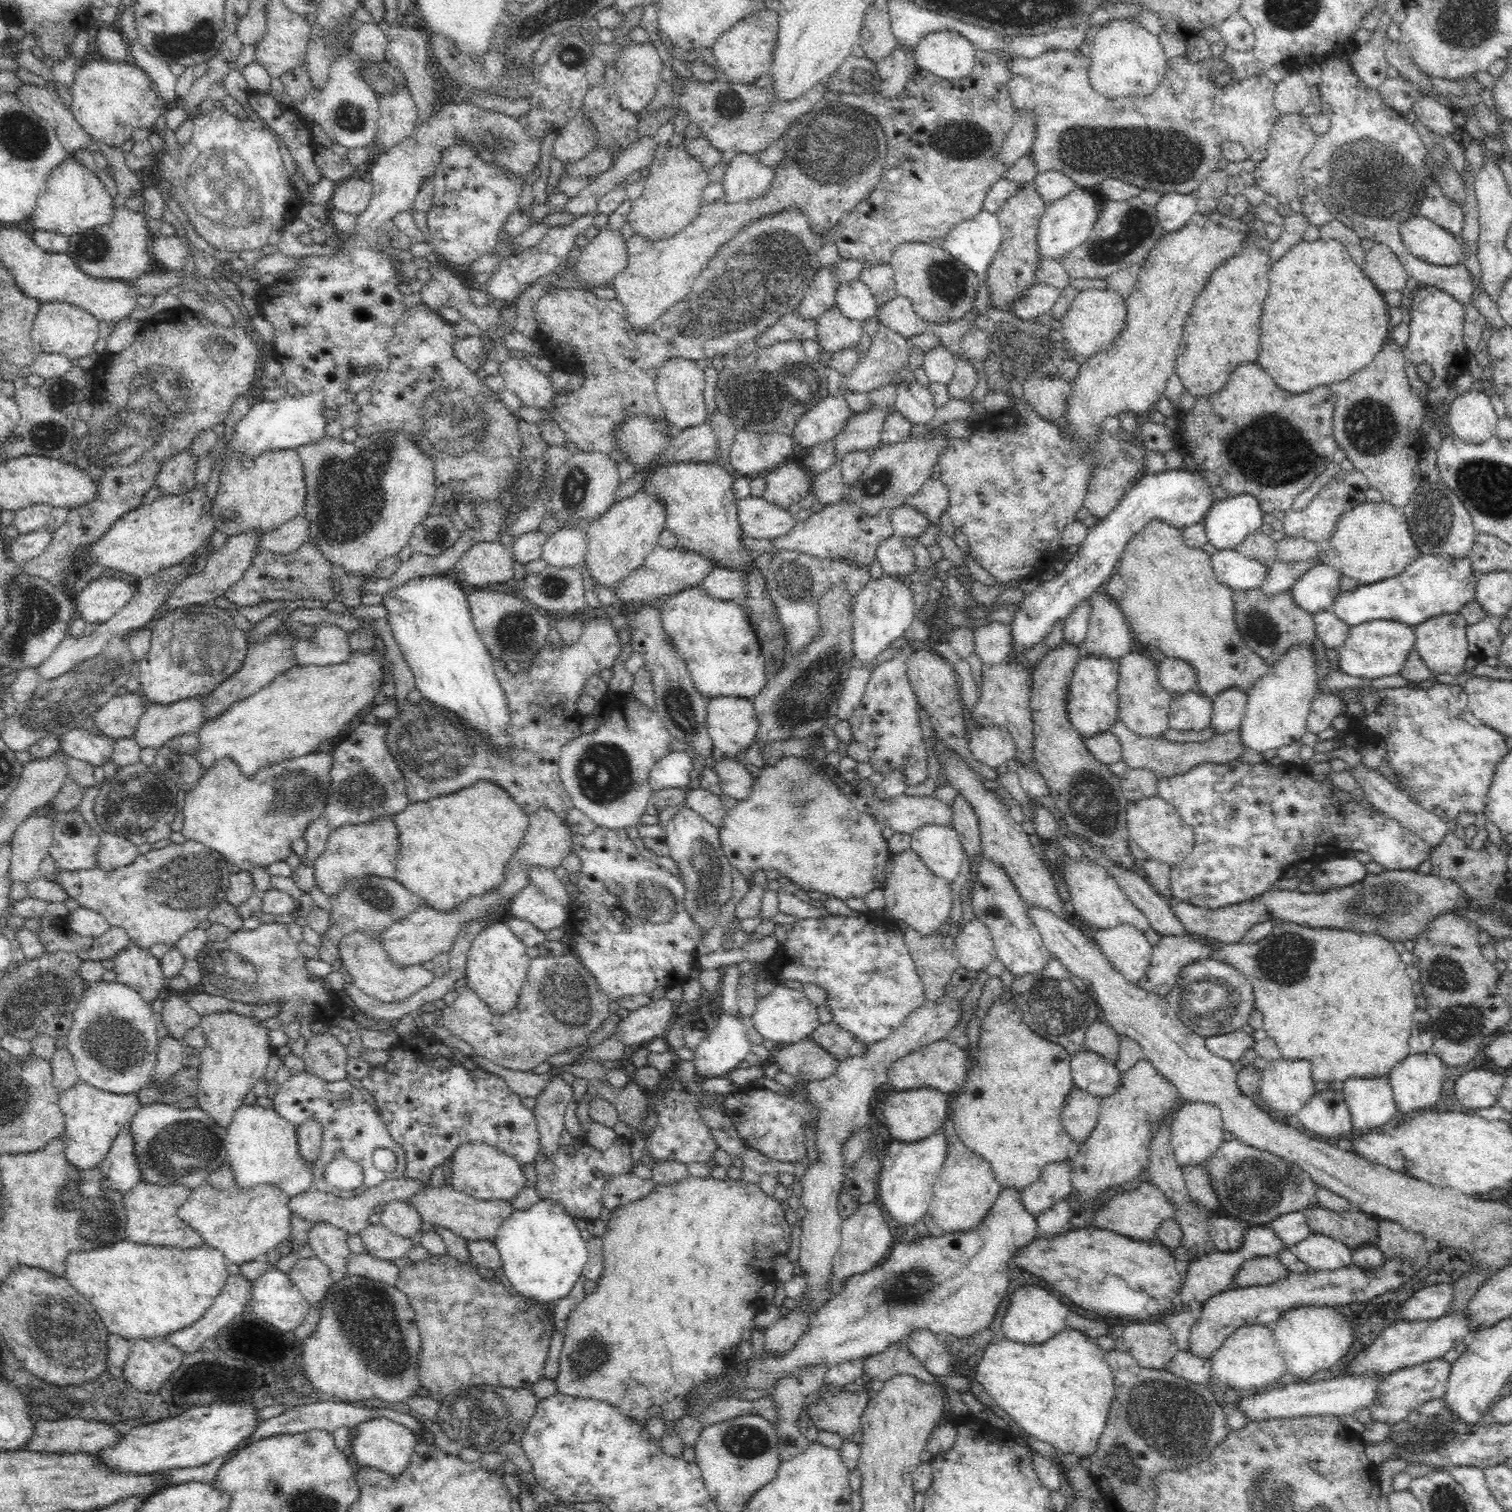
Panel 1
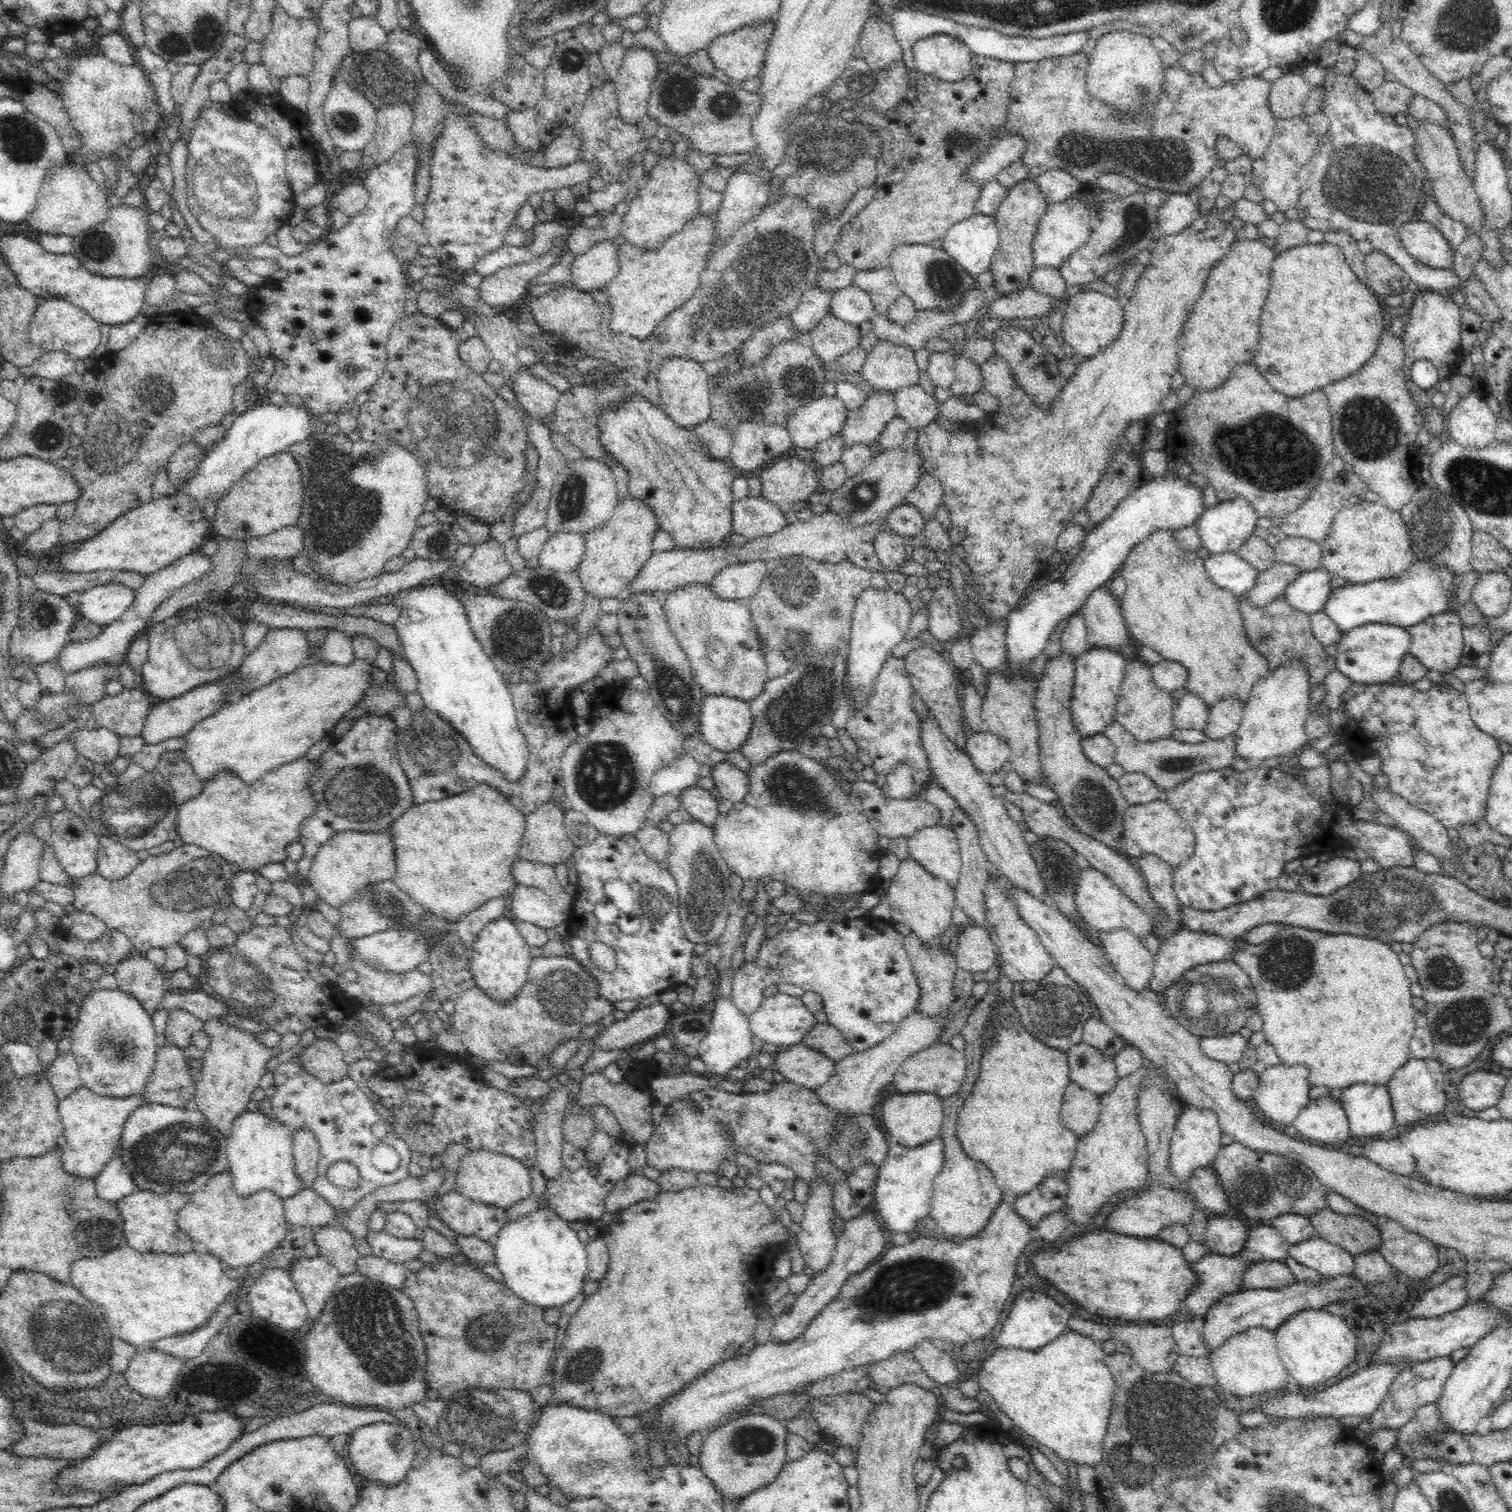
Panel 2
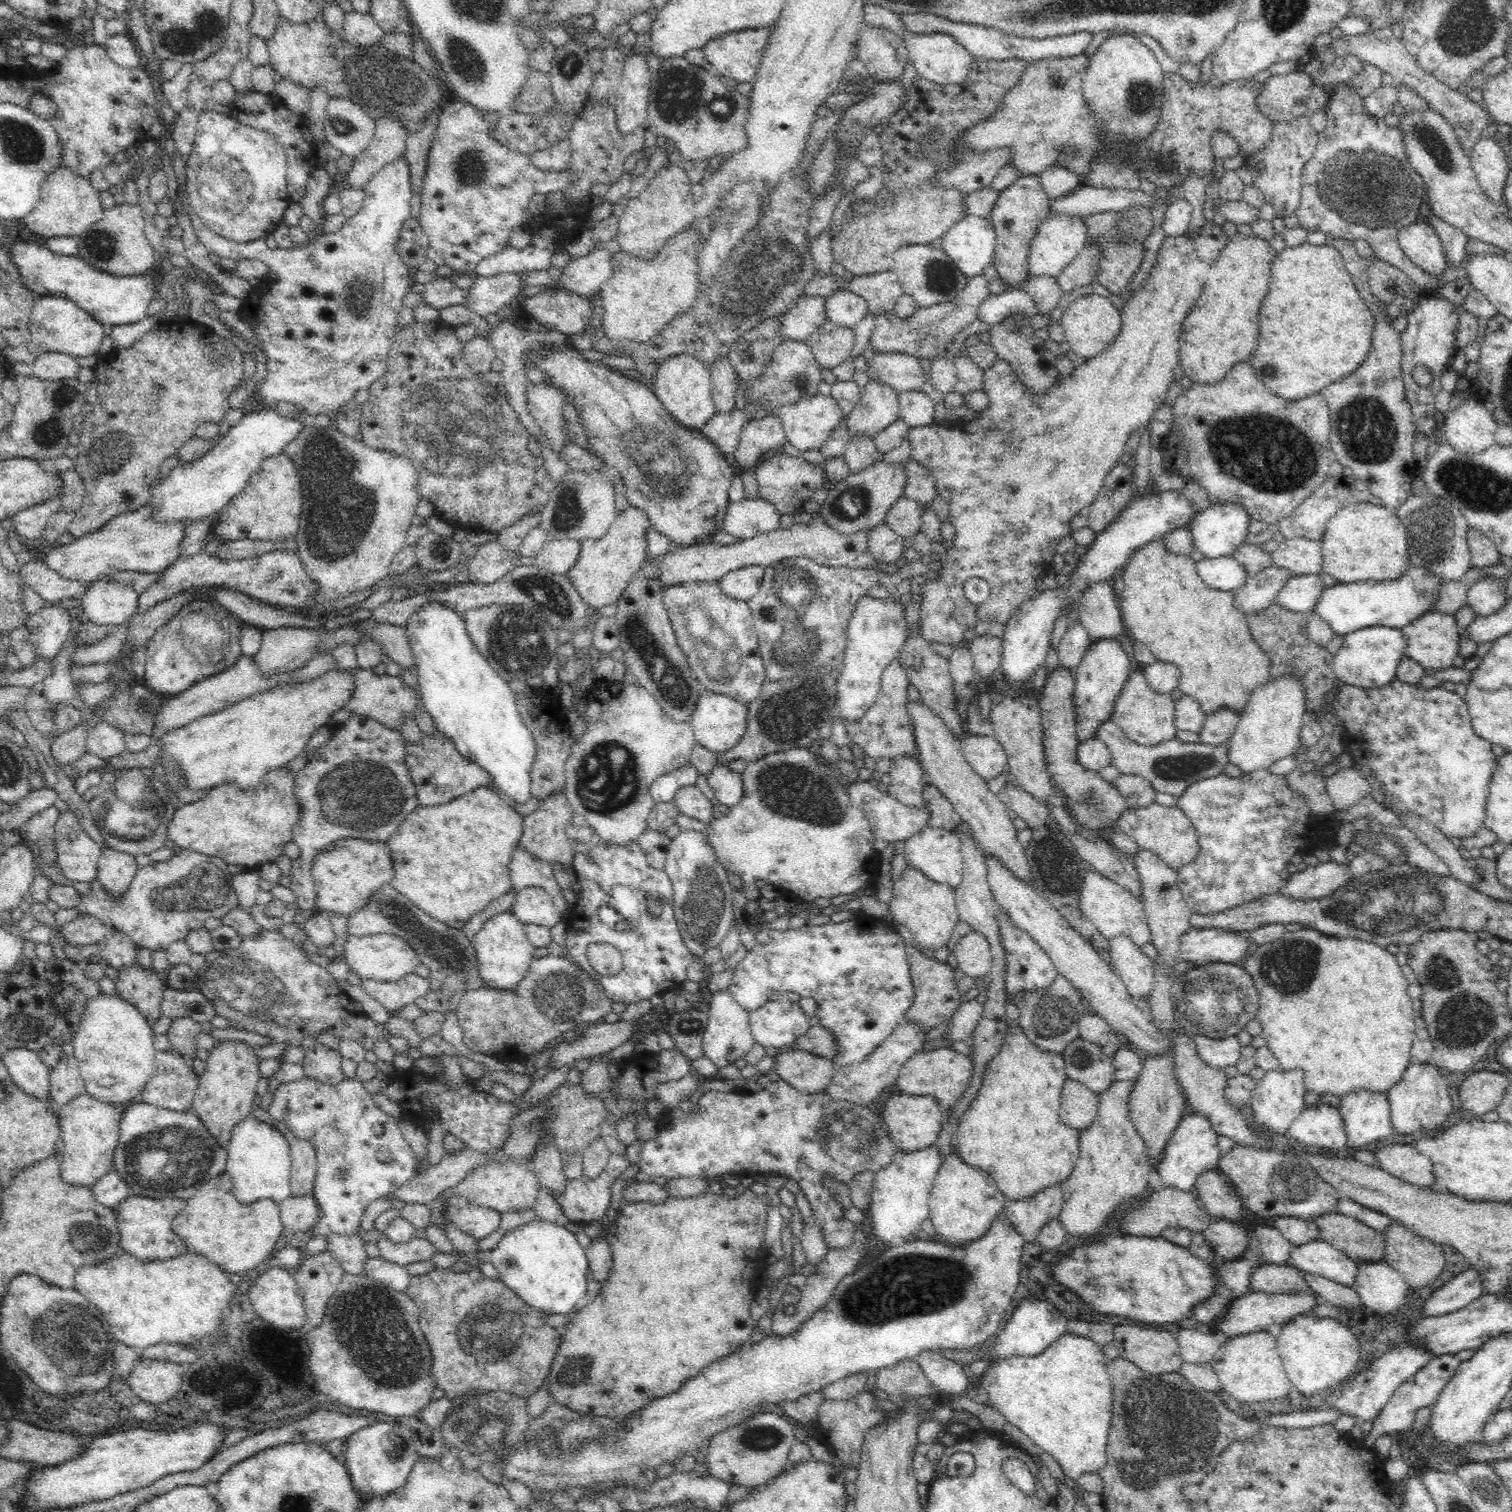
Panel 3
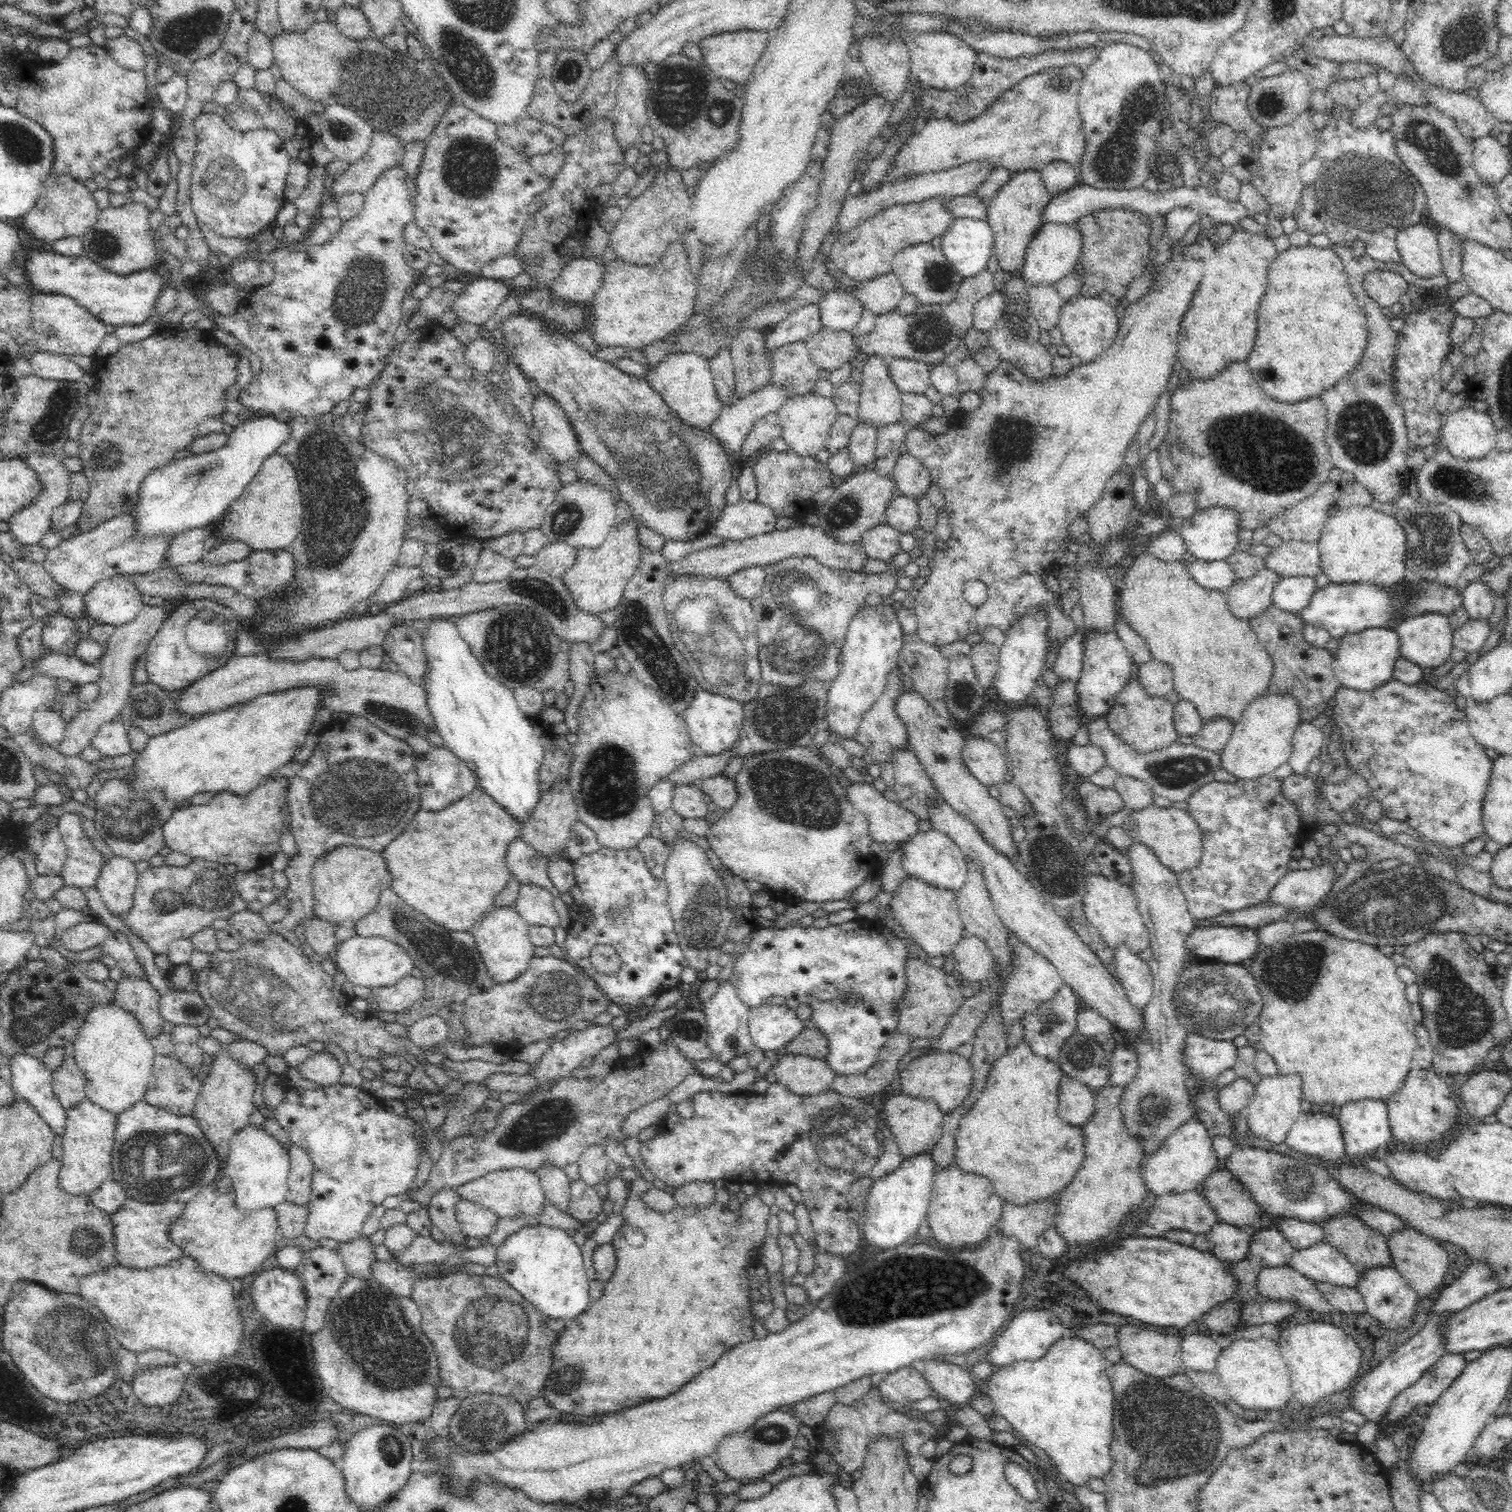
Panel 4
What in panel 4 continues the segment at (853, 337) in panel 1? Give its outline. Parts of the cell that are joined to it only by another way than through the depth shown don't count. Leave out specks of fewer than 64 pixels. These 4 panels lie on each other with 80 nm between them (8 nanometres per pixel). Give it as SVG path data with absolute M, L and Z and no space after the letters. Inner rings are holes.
M822 327L810 335L805 343L819 370L832 373L851 362L855 354L855 340L850 331Z

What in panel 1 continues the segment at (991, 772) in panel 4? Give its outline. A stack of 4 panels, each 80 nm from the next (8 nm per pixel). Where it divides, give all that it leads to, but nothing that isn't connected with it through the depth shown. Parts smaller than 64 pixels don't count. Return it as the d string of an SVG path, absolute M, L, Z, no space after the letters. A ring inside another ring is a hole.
M979 726L969 734L969 747L974 758L990 768L997 768L1015 758L1015 744L1006 729Z

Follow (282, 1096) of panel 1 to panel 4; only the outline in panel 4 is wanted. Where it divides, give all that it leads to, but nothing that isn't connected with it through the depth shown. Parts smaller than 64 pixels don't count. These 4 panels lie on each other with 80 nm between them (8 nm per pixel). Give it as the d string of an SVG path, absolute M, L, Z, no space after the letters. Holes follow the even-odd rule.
M339 1083L320 1090L285 1086L285 1091L285 1099L273 1114L278 1125L288 1130L291 1142L305 1148L313 1164L312 1192L303 1233L310 1242L322 1238L348 1242L362 1237L362 1225L374 1206L380 1206L388 1197L403 1194L414 1182L422 1156L422 1142L416 1137L420 1123L410 1116L387 1112L377 1097L361 1087Z

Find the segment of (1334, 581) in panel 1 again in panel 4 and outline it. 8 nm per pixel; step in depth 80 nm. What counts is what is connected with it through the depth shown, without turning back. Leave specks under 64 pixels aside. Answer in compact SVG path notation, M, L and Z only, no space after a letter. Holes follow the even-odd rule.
M1282 577L1274 585L1271 605L1282 611L1298 614L1310 604L1317 590L1314 577Z

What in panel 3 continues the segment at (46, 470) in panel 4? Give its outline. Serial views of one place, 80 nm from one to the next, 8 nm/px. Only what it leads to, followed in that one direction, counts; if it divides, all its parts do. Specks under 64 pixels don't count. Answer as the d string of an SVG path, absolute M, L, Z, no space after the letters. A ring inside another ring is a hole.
M54 495L42 503L17 512L11 517L15 528L14 531L21 534L23 538L36 540L42 534L42 530L45 529L51 514L58 512L62 508L60 499L60 495Z

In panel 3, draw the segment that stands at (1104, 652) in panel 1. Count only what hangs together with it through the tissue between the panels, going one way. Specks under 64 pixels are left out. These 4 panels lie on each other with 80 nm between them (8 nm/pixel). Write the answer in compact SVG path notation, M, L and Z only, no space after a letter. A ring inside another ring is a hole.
M1092 582L1082 592L1076 612L1092 642L1119 640L1124 636L1126 629L1121 621L1118 597L1113 582Z

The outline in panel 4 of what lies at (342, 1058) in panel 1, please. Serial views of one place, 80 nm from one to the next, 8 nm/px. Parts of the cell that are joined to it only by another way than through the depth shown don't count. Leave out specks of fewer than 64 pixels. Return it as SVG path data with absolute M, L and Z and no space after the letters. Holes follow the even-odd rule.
M320 1052L314 1054L314 1056L306 1058L302 1064L298 1064L297 1068L304 1079L308 1079L309 1081L321 1085L322 1087L333 1086L340 1083L341 1066L330 1052Z

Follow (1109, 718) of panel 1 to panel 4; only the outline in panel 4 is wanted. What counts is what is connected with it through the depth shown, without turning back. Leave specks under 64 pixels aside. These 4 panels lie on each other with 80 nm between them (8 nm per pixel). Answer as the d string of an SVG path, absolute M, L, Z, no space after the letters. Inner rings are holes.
M1096 630L1085 631L1083 668L1080 672L1076 688L1078 703L1083 713L1083 718L1078 732L1072 737L1071 742L1078 746L1089 744L1087 722L1094 718L1105 717L1112 706L1115 706L1119 692L1122 692L1126 683L1132 678L1132 659L1126 651L1122 640L1115 631L1097 632Z

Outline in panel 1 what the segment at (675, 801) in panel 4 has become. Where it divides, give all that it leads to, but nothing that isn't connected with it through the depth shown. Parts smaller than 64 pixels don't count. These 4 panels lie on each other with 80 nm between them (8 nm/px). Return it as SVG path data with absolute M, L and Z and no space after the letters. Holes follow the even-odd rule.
M701 787L690 789L684 803L717 827L720 826L722 819L726 818L728 812L718 795Z

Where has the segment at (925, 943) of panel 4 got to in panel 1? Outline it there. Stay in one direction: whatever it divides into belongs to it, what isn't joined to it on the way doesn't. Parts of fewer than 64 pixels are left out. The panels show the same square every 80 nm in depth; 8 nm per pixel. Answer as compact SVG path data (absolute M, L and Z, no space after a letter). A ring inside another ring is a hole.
M912 848L891 856L893 863L883 890L885 909L893 916L893 920L897 923L905 922L922 936L935 934L939 929L946 928L952 908L950 883L936 877Z

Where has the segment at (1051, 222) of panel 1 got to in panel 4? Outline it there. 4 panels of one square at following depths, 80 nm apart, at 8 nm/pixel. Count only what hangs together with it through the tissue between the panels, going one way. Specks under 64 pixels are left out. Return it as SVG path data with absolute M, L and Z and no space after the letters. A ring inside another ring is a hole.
M1044 223L1026 249L1021 277L1025 282L1034 286L1054 284L1060 278L1064 278L1072 268L1076 267L1081 250L1082 233L1078 231L1077 224Z

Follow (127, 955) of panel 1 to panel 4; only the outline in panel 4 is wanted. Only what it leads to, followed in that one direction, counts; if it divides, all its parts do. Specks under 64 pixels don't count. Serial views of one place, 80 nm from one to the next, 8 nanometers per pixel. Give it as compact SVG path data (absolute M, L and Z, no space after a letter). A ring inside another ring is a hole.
M123 975L123 979L116 984L113 1002L136 1018L148 1038L163 1033L160 995L146 978Z

